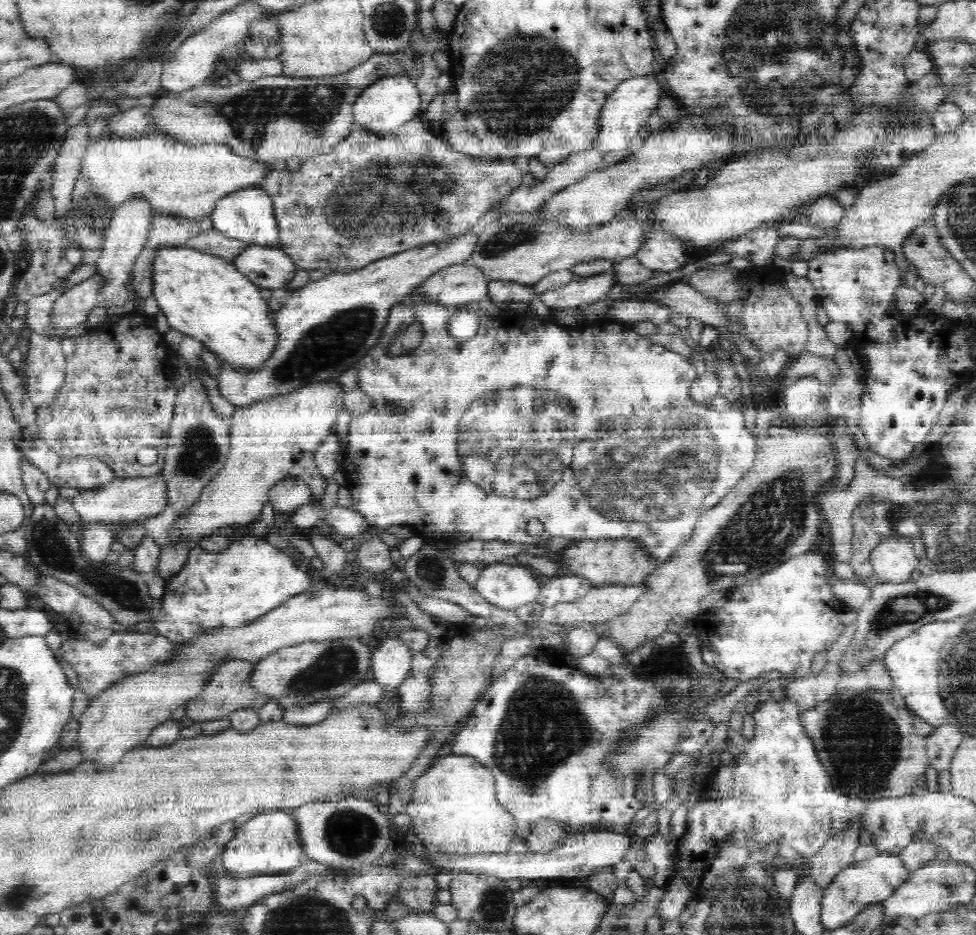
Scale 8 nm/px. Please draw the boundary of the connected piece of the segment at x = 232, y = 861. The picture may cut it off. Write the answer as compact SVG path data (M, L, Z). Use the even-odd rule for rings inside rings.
M273 809L258 812L235 828L233 836L223 846L217 867L230 880L246 880L256 875L281 873L300 863L301 846L295 822L290 812Z

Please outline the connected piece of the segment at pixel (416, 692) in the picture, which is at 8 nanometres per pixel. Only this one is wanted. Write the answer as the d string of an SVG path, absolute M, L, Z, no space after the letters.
M432 638L426 650L416 653L412 662L411 673L399 685L401 711L416 710L423 706L423 700L427 697L427 674L431 671L431 662L440 654L446 646L446 641Z

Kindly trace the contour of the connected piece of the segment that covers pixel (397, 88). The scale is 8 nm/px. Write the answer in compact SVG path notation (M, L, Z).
M404 74L381 75L373 79L354 100L353 120L356 126L378 133L394 132L403 122L421 115L420 92L415 79Z

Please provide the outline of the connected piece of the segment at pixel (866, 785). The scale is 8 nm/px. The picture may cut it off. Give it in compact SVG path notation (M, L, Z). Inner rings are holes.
M846 689L842 690L842 692L836 692L831 697L824 700L824 702L818 704L818 706L805 710L800 714L800 723L803 726L803 733L812 741L818 760L822 763L822 766L824 766L825 771L830 774L830 778L832 778L832 786L834 786L840 794L844 794L844 796L852 796L852 794L854 794L854 796L864 796L864 798L870 798L870 800L897 797L910 793L907 787L910 786L910 784L915 786L920 779L920 775L924 774L928 768L929 758L925 751L925 736L918 733L918 730L915 729L912 722L913 716L909 714L907 709L896 706L896 702L891 699L891 694L874 689L864 691L849 691Z

